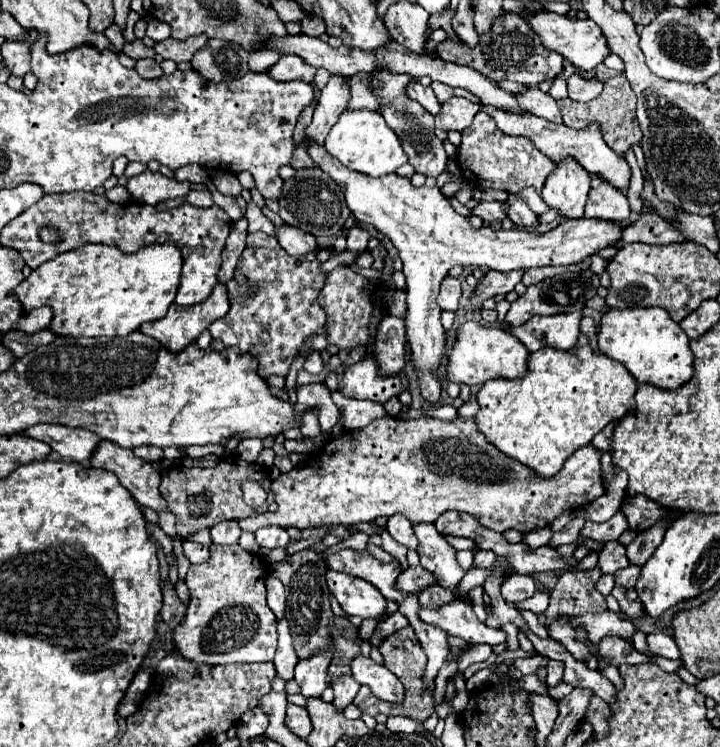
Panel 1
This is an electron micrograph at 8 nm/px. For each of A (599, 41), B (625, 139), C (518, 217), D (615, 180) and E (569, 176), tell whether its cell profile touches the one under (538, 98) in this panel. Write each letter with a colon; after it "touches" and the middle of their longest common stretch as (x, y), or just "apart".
A: apart
B: touches (560, 111)
C: apart
D: touches (544, 118)
E: apart

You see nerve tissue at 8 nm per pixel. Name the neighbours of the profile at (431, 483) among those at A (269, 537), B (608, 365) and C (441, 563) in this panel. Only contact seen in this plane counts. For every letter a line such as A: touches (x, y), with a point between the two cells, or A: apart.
A: touches (270, 525)
B: touches (520, 460)
C: touches (423, 522)

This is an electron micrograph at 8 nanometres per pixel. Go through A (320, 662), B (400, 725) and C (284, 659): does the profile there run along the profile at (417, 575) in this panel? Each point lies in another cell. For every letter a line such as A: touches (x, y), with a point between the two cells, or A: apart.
A: apart
B: apart
C: apart

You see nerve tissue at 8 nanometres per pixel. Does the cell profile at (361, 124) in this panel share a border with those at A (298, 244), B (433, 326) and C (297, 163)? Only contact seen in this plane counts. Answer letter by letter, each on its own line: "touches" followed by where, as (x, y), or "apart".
A: apart
B: touches (351, 168)
C: apart

